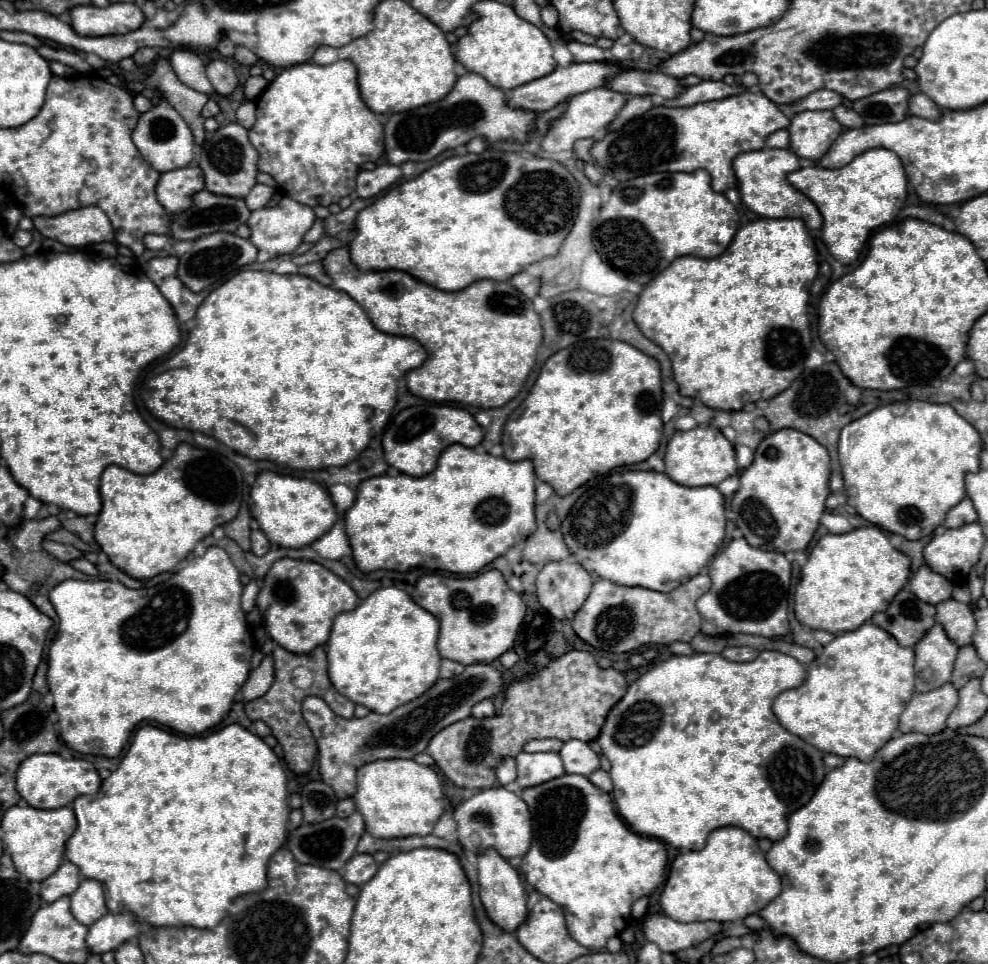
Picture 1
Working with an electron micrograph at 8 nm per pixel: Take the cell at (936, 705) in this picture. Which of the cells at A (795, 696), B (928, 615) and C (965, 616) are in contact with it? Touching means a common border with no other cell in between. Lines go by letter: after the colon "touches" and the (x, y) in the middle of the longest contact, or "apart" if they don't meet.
A: touches (904, 708)
B: apart
C: apart

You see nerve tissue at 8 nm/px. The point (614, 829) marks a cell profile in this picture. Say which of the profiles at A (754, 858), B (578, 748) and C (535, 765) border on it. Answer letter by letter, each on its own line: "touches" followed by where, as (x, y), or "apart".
A: touches (666, 871)
B: touches (577, 774)
C: touches (544, 782)

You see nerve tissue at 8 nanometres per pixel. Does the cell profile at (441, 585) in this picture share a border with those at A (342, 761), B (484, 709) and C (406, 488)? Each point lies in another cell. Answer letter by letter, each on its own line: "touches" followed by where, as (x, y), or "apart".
A: touches (478, 662)
B: apart
C: touches (464, 575)

